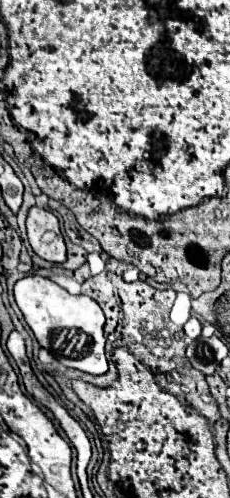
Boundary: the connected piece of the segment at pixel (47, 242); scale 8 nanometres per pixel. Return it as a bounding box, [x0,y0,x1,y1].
[27,206,65,264]

